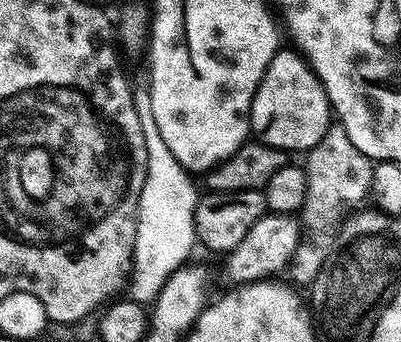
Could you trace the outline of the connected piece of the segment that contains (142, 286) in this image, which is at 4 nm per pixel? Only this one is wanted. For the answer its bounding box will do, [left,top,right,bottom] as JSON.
[129,86,200,305]

